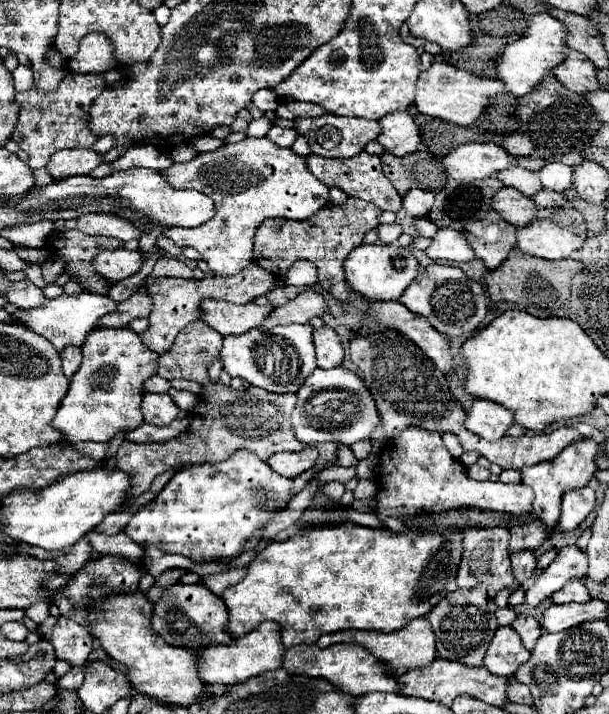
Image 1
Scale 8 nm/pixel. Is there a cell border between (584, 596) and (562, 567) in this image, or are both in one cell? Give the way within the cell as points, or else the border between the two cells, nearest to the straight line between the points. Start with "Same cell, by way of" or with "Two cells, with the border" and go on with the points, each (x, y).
Two cells, with the border (550, 598), (552, 596), (552, 593), (559, 591), (560, 589), (562, 589), (562, 587), (564, 587), (564, 585), (567, 585), (570, 581), (582, 579)

